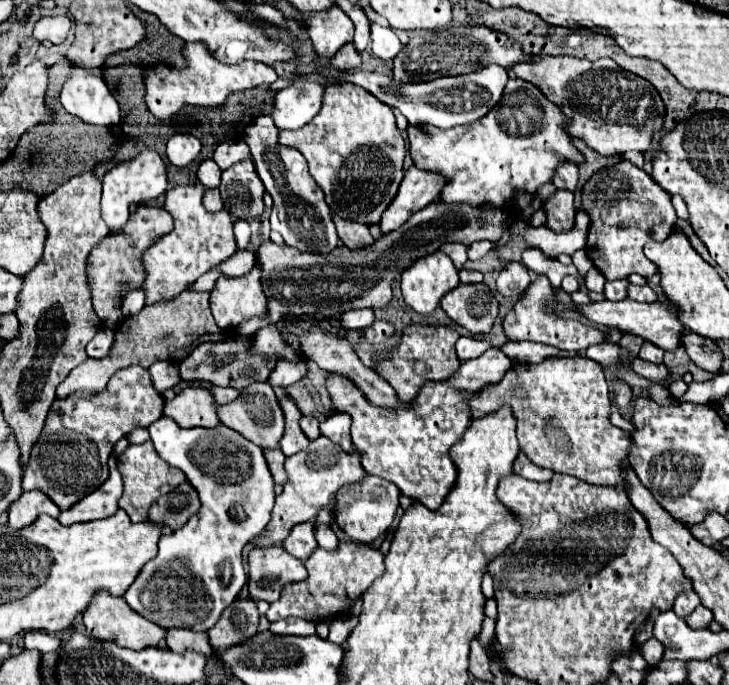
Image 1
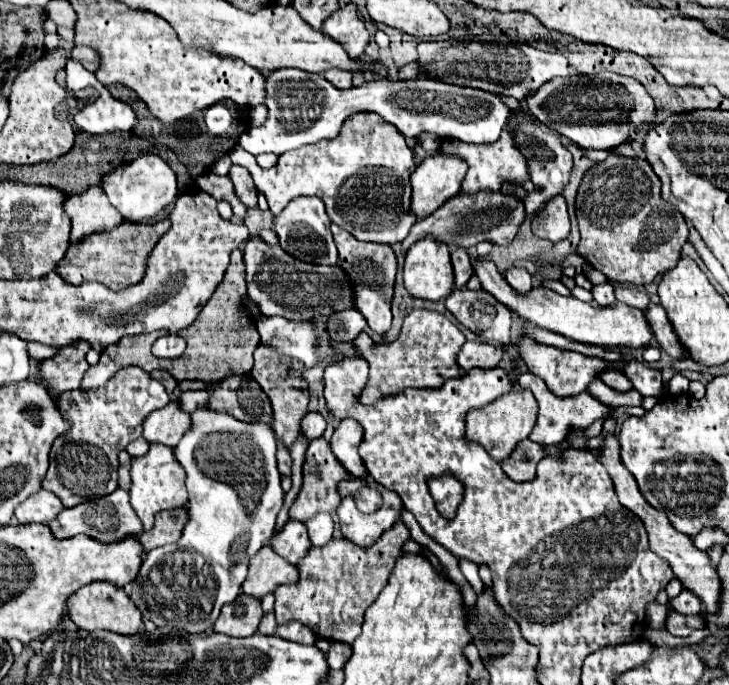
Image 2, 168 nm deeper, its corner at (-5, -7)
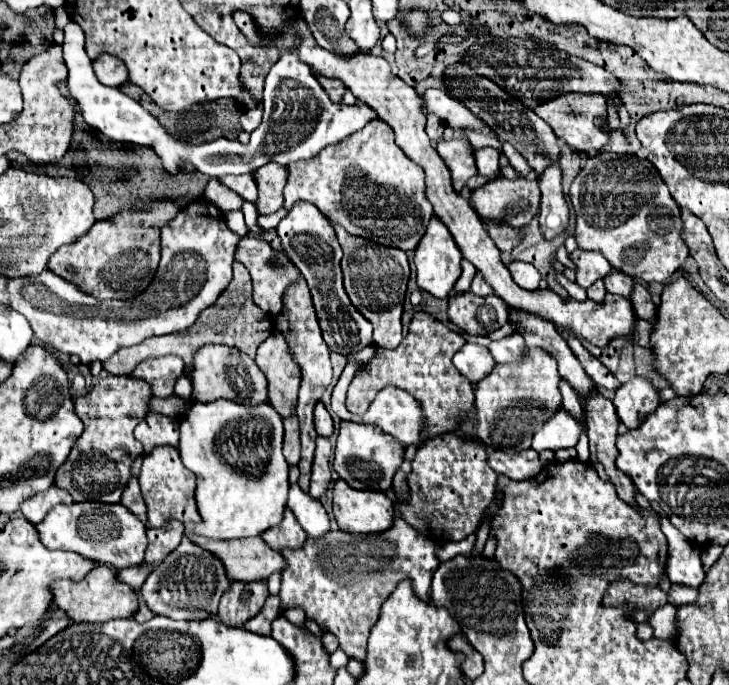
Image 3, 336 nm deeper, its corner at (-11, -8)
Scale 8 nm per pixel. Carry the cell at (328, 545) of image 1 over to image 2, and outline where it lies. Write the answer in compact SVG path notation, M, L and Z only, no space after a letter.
M317 513L305 521L305 527L313 545L325 545L333 537L333 519L329 513Z

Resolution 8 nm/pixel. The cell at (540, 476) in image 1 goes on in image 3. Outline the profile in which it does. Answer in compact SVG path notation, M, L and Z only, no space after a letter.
M533 448L517 454L493 450L489 452L487 462L497 474L507 474L511 480L529 480L535 474L539 474L539 470L543 468L539 460L539 452L535 452Z

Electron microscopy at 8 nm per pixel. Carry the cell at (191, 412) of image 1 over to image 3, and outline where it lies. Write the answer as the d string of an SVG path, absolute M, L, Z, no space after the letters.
M149 412L143 422L135 428L135 438L143 444L145 452L151 452L155 446L179 446L179 422L175 418Z

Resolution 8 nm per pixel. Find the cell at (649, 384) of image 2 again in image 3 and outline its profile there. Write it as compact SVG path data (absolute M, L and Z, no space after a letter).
M635 376L615 392L613 404L617 408L619 420L627 428L637 428L639 422L661 404L659 390L649 378Z

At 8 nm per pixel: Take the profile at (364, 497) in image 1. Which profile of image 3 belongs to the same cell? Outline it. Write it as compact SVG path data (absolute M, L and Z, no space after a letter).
M339 478L333 486L333 514L343 532L373 534L391 528L395 506L385 492L355 490Z

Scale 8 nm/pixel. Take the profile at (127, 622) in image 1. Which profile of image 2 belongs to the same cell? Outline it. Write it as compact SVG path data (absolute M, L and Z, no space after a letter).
M93 581L85 587L81 587L79 591L75 591L69 599L67 599L67 617L85 631L95 631L95 629L109 629L115 633L123 633L123 635L131 635L141 631L141 613L139 609L133 605L131 597L125 593L125 589L117 587L117 585L109 585L107 581Z

